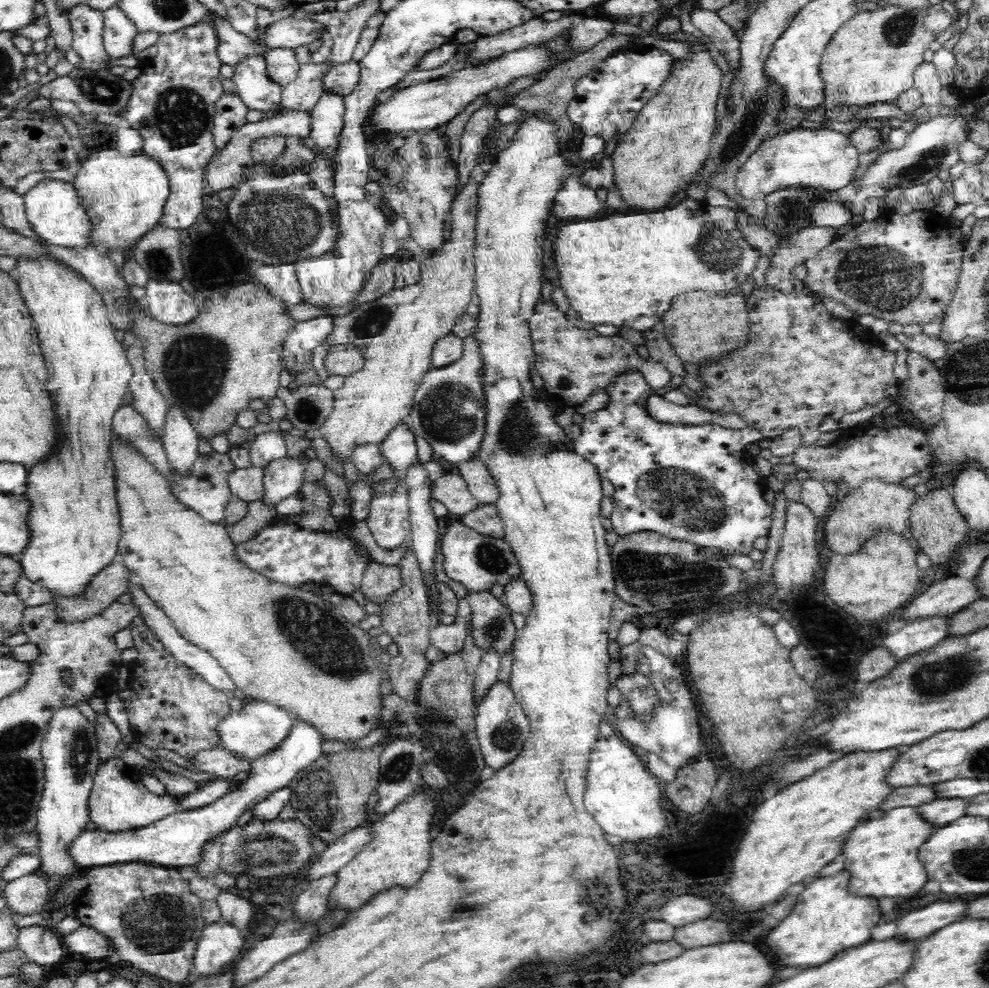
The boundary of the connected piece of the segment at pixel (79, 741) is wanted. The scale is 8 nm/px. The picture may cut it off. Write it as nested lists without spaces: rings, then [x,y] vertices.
[[[62,706],[54,710],[48,720],[48,730],[41,741],[41,758],[45,767],[45,784],[37,809],[35,831],[39,835],[39,868],[46,874],[53,887],[57,887],[81,868],[67,856],[68,842],[84,832],[88,824],[88,798],[93,786],[94,773],[99,759],[95,726],[75,706]]]

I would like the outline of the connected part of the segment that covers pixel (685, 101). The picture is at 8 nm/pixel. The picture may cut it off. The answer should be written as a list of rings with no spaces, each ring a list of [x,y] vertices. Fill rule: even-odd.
[[[696,40],[694,56],[690,60],[678,60],[676,64],[672,62],[668,76],[661,82],[657,92],[645,101],[640,112],[633,117],[632,128],[620,137],[615,152],[610,156],[615,170],[613,186],[618,189],[623,199],[622,206],[636,209],[664,208],[672,202],[672,197],[676,196],[677,192],[686,191],[690,186],[690,180],[700,172],[709,156],[709,145],[718,114],[718,94],[722,94],[720,80],[722,74],[704,42]]]

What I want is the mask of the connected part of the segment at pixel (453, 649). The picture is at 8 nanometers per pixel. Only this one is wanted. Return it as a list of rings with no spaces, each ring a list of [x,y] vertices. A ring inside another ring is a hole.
[[[468,596],[460,600],[460,611],[452,624],[436,624],[430,630],[431,646],[434,646],[446,655],[459,654],[464,647],[467,634],[468,618],[471,617]]]

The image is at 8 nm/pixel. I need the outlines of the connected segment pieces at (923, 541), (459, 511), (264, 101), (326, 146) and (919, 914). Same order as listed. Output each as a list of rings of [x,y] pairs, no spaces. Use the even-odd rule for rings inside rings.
[[[945,486],[927,492],[925,497],[917,497],[912,508],[909,508],[909,526],[914,540],[918,542],[924,554],[928,555],[933,566],[945,565],[950,558],[954,558],[954,552],[958,551],[958,546],[968,534],[967,521],[954,503],[950,490],[946,490]]]
[[[449,471],[431,486],[431,497],[444,503],[450,514],[462,516],[478,508],[478,501],[460,473]]]
[[[244,56],[235,65],[233,82],[236,84],[237,95],[245,102],[250,110],[262,110],[270,112],[281,105],[283,87],[267,75],[267,64],[264,56]]]
[[[322,94],[310,113],[310,134],[308,138],[318,147],[324,159],[331,161],[336,156],[340,131],[343,129],[345,111],[344,97],[336,94]]]
[[[966,900],[960,902],[932,902],[920,910],[908,912],[906,916],[902,916],[898,920],[898,926],[894,937],[897,939],[920,940],[932,932],[936,932],[936,928],[942,928],[944,924],[950,924],[952,920],[960,920],[964,916],[960,916],[960,912],[964,912],[964,904],[968,904]]]

